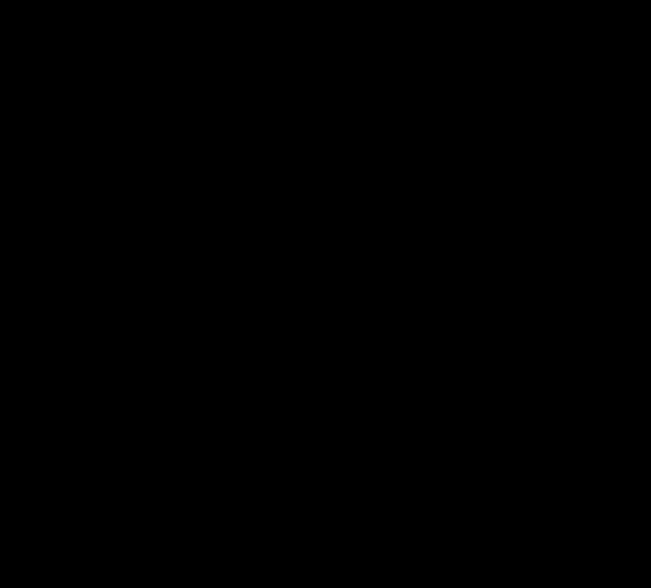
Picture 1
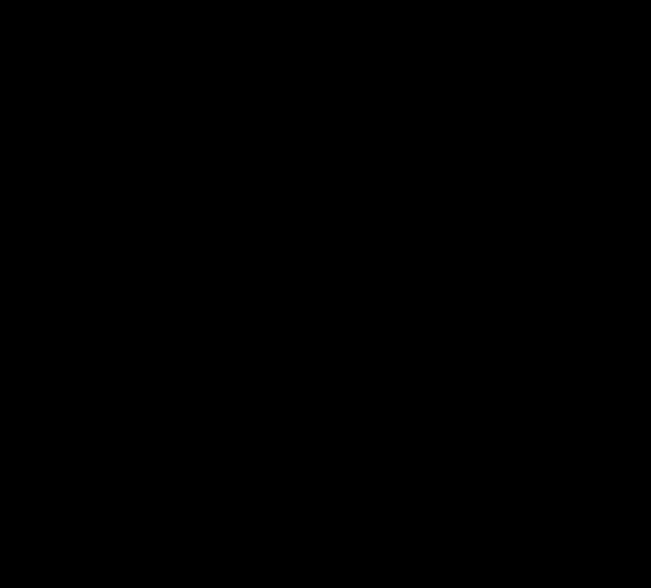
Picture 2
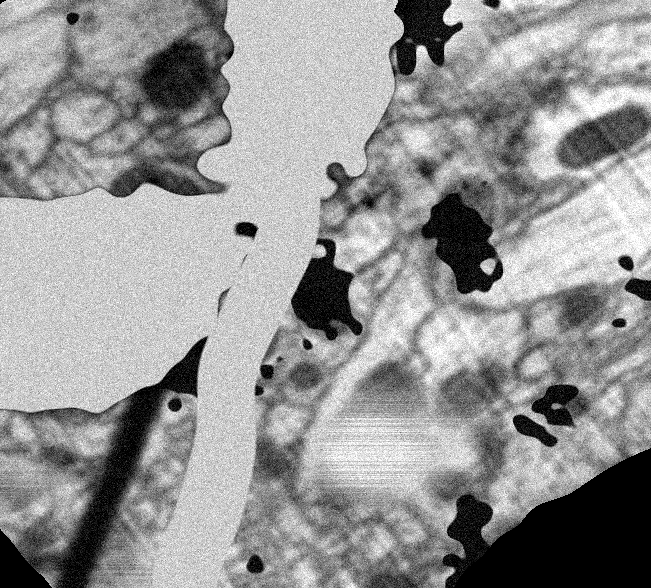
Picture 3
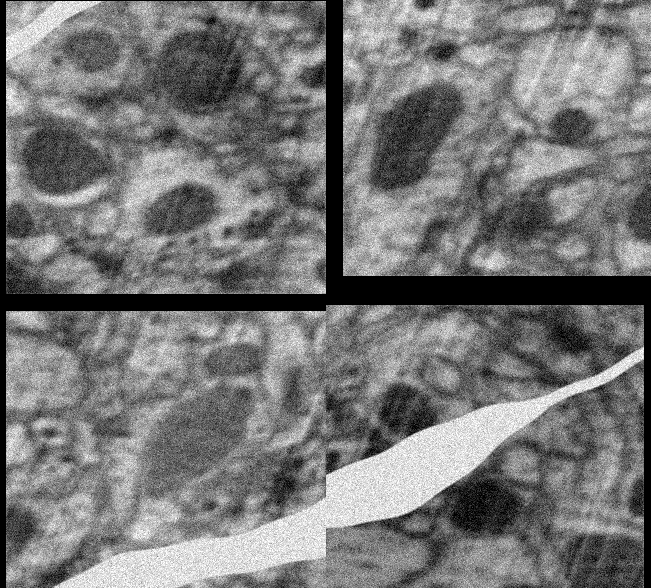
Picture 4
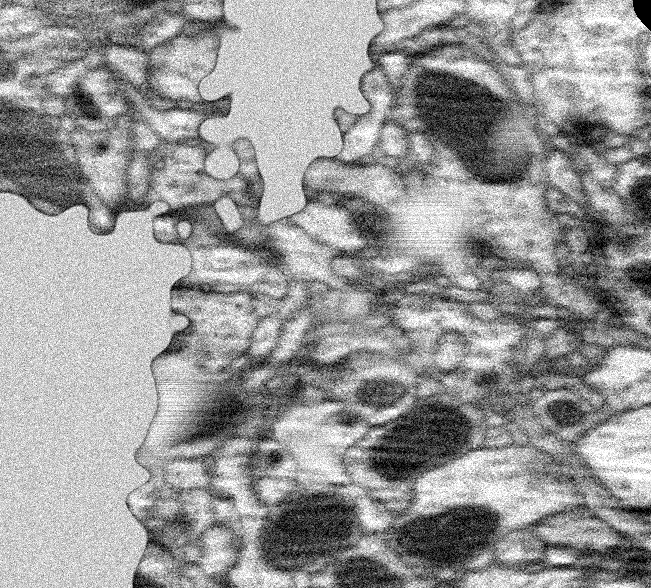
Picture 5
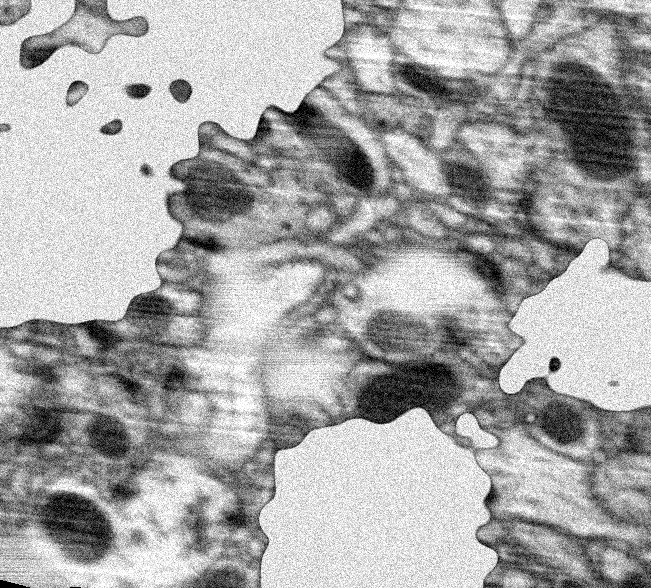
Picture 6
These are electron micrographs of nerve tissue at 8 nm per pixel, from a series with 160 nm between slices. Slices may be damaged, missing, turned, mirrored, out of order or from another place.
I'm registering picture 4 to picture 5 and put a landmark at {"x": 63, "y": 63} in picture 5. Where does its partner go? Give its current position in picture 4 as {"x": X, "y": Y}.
{"x": 148, "y": 358}

